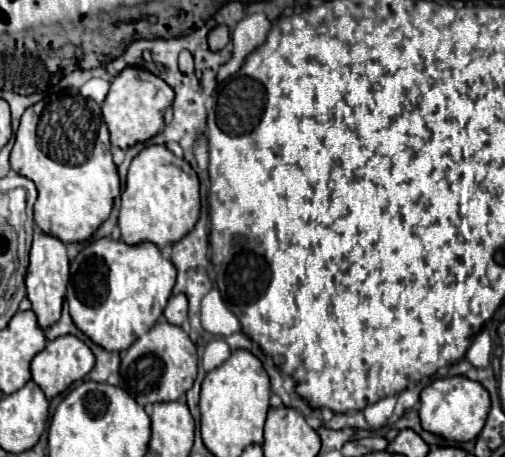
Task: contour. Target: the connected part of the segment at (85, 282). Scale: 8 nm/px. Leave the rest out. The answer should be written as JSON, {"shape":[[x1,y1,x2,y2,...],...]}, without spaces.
{"shape":[[101,237,87,241,71,261,71,279,67,285,69,313,93,343,119,353,143,335,151,323,161,319,173,285,175,265,161,255,157,245,127,245,121,239]]}

